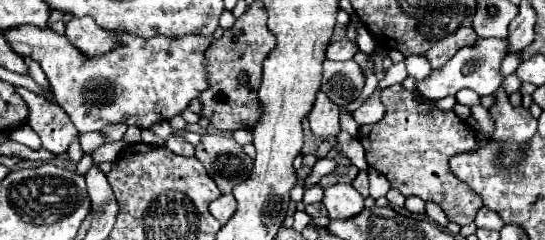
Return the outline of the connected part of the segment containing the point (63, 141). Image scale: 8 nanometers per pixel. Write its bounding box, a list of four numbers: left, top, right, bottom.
[17,87,79,155]

